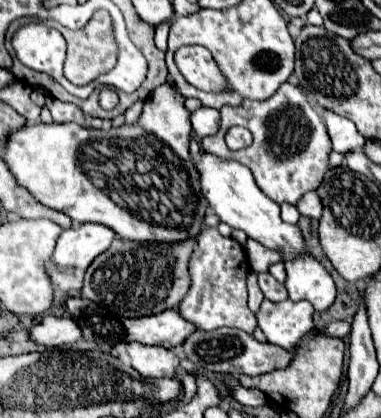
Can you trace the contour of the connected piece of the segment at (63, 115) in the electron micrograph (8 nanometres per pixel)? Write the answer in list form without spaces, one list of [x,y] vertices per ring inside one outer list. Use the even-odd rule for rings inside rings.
[[[48,96],[46,106],[50,108],[54,122],[60,122],[60,124],[62,122],[76,122],[80,126],[88,126],[86,118],[84,118],[84,112],[80,112],[80,108],[72,102],[60,102],[60,100]]]

